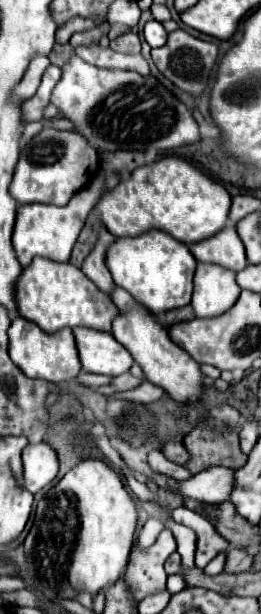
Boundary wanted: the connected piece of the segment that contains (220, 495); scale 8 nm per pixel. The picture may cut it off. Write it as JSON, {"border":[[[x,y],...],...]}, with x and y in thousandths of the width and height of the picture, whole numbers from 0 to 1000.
{"border":[[[816,759],[713,785],[686,785],[682,801],[797,821],[828,821],[874,814],[889,798],[889,782],[897,782],[897,765]]]}

